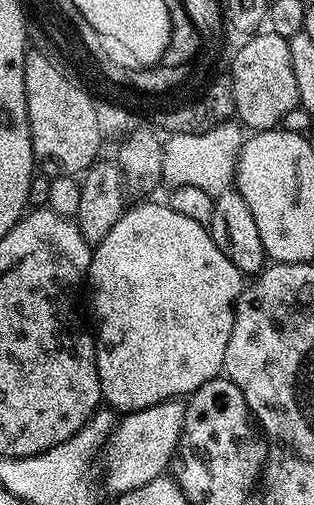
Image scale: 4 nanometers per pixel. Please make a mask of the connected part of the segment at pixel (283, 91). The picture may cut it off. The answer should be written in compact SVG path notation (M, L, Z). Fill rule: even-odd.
M264 30L245 40L248 41L231 57L234 116L245 129L264 132L282 125L286 114L298 107L298 82L294 82L294 65L290 63L286 38Z

